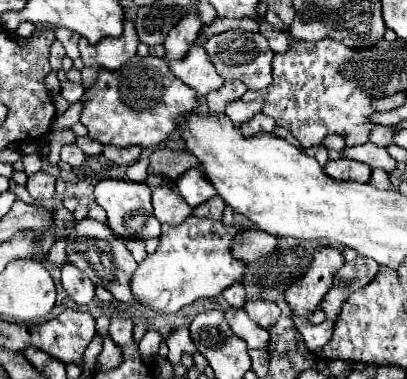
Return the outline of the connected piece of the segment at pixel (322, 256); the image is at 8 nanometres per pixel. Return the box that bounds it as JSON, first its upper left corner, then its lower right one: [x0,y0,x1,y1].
[285,245,345,317]

